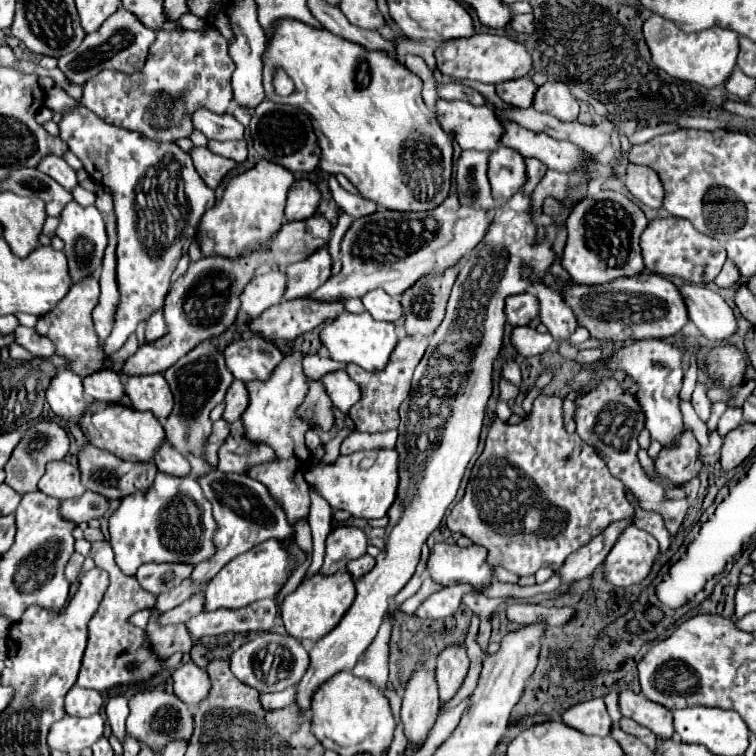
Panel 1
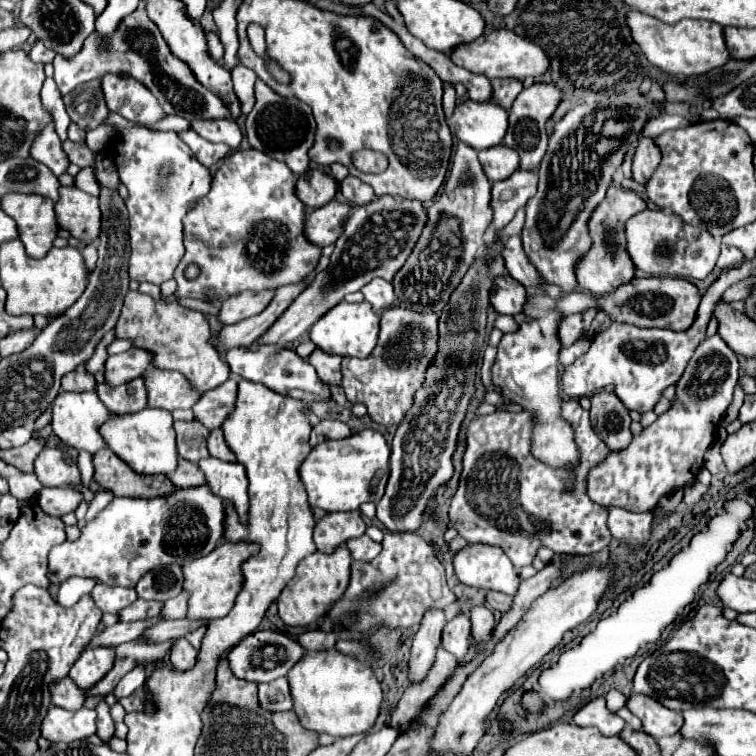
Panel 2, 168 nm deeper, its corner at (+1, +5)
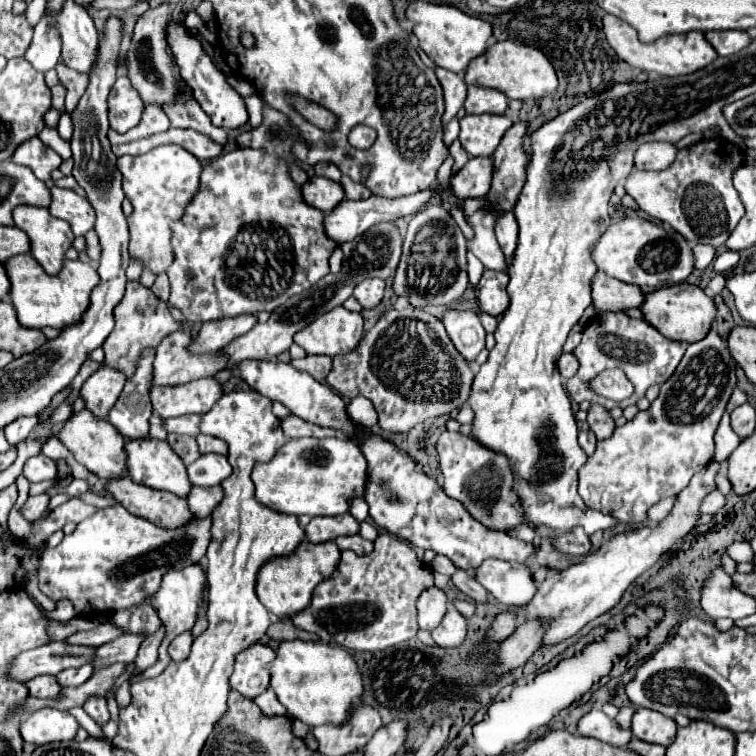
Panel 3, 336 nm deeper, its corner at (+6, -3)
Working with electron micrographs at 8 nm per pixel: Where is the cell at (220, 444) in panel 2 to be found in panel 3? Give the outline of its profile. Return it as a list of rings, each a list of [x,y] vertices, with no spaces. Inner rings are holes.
[[[198,435],[196,441],[198,441],[198,447],[200,447],[200,453],[216,451],[216,453],[228,455],[228,445],[226,445],[226,441],[222,441],[222,439],[218,439],[218,437],[212,437],[212,435]]]

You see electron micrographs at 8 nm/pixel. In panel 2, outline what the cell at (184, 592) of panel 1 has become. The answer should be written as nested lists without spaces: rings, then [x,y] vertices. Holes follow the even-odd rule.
[[[137,599],[129,607],[125,607],[119,613],[119,617],[121,617],[121,621],[137,621],[137,619],[155,617],[155,615],[161,613],[161,609],[163,609],[161,601],[143,601],[143,599]]]

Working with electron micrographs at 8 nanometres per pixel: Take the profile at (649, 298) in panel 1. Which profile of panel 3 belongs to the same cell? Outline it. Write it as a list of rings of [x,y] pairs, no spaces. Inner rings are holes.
[[[682,283],[674,287],[664,287],[654,293],[646,295],[646,303],[642,305],[644,319],[658,327],[662,335],[674,341],[686,341],[686,343],[696,343],[704,339],[712,327],[712,321],[716,319],[716,303],[714,297],[708,297],[700,287]]]

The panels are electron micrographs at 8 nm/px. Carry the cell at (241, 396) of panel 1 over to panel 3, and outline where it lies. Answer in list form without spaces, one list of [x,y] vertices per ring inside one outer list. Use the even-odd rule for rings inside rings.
[[[182,415],[182,417],[172,417],[172,419],[162,419],[164,429],[168,433],[178,433],[178,435],[198,435],[198,423],[200,415]]]

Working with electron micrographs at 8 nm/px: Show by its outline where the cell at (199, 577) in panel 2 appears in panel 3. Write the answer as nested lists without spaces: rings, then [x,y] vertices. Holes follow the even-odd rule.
[[[188,565],[184,569],[178,569],[178,571],[168,571],[164,577],[162,577],[162,585],[160,589],[154,593],[154,599],[152,599],[152,607],[156,609],[166,633],[164,633],[164,639],[160,643],[160,657],[158,657],[158,663],[156,667],[160,667],[160,671],[148,671],[148,675],[160,675],[168,663],[172,661],[170,655],[168,655],[168,645],[172,643],[172,639],[176,635],[180,635],[182,631],[186,631],[186,627],[192,627],[194,621],[196,621],[196,615],[198,615],[198,607],[200,607],[200,599],[202,599],[202,587],[204,587],[204,569],[202,565]]]

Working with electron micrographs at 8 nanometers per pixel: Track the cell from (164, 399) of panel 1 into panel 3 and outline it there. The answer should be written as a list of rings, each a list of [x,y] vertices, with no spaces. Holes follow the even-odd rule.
[[[204,377],[174,387],[150,389],[152,407],[162,419],[186,413],[200,413],[200,415],[208,413],[222,395],[224,395],[222,385],[214,377]]]

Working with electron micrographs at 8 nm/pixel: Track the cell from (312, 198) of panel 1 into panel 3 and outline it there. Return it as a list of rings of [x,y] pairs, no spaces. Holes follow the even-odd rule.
[[[312,177],[308,183],[304,183],[302,195],[310,207],[316,207],[324,213],[330,213],[344,199],[342,185],[326,177]]]

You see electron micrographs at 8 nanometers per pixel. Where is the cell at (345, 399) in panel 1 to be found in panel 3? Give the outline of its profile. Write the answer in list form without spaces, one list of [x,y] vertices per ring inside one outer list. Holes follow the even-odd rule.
[[[306,355],[302,359],[292,359],[290,365],[296,367],[298,371],[310,373],[314,379],[324,383],[324,379],[326,379],[326,375],[330,373],[330,367],[332,367],[332,357],[326,357],[326,355]]]

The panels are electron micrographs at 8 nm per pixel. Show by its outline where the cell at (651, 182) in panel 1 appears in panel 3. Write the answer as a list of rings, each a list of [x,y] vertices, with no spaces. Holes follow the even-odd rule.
[[[666,141],[644,143],[636,151],[636,169],[642,169],[642,171],[666,169],[674,163],[676,153],[678,153],[678,149]]]

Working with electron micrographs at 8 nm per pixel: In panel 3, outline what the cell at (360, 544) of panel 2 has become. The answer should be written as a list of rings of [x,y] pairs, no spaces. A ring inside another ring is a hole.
[[[358,533],[356,535],[342,535],[342,537],[336,537],[336,545],[344,551],[344,549],[350,549],[354,551],[356,555],[368,555],[372,551],[372,541],[366,541],[362,539]]]

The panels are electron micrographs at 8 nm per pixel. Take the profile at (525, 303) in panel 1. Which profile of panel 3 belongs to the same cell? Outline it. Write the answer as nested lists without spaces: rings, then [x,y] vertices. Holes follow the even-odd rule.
[[[488,269],[482,273],[482,279],[476,287],[476,299],[482,311],[494,317],[506,311],[506,303],[508,303],[506,283],[508,283],[508,273],[488,271]]]

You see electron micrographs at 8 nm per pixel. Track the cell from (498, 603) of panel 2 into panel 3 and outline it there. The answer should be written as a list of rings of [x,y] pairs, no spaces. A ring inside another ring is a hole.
[[[458,569],[458,571],[452,575],[452,583],[454,583],[466,597],[474,599],[476,603],[486,603],[486,601],[492,599],[490,593],[488,593],[470,573],[466,573],[466,571],[460,571],[460,569]]]

